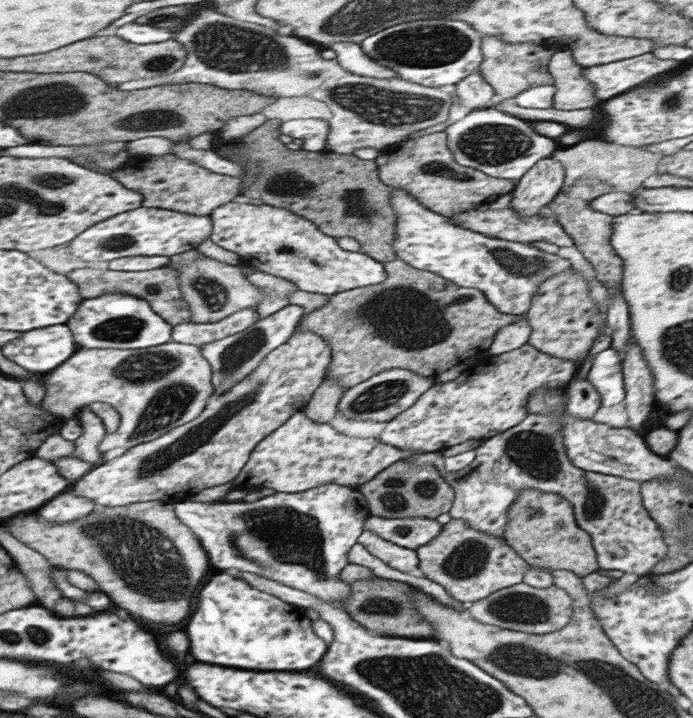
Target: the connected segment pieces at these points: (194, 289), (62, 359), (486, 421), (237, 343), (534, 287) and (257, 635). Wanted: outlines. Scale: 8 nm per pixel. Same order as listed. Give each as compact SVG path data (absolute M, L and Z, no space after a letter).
M194 250L186 253L170 256L170 263L180 264L179 269L183 282L183 292L192 309L192 322L213 323L227 319L235 312L244 309L256 308L259 303L265 300L265 293L261 288L256 287L254 282L243 273L238 266L230 266Z
M67 324L40 328L4 346L4 354L30 372L51 372L62 367L80 349Z
M524 344L516 350L492 358L490 362L482 365L474 364L471 367L474 372L470 374L470 382L468 378L466 382L462 382L462 376L460 376L446 384L435 383L414 407L386 423L386 428L377 438L380 442L390 444L394 448L416 450L418 453L442 451L472 438L474 440L491 439L504 431L511 430L512 426L516 426L530 414L528 403L530 403L530 396L533 396L536 391L552 390L554 387L566 388L571 384L572 378L575 378L579 367L580 365L572 360L550 356L530 344Z
M289 304L278 309L274 314L262 318L262 320L254 321L252 326L242 330L239 334L202 346L203 356L211 364L214 371L212 381L214 382L216 397L223 396L224 392L230 391L241 380L246 379L256 370L262 360L267 358L270 352L287 343L296 332L298 322L304 313L304 308Z
M390 186L394 192L394 207L399 213L398 238L395 242L398 259L407 261L408 265L423 271L438 274L441 278L464 287L465 289L480 290L499 312L513 315L526 314L531 309L533 297L538 293L538 288L546 283L552 276L572 269L569 259L548 254L534 244L512 242L496 237L489 237L484 233L464 229L448 220L448 217L432 212L425 205L420 204L414 196L406 194L398 187Z
M216 574L208 584L204 585L203 590L204 592L200 592L198 596L198 608L192 616L192 624L186 629L192 638L192 654L196 656L196 660L206 664L240 668L240 670L282 672L282 670L308 670L314 664L318 664L318 660L322 660L322 656L326 654L328 646L322 638L318 638L312 632L310 620L308 626L302 622L306 618L302 618L304 612L300 610L300 606L280 600L271 593L256 589L240 576L230 576L230 574Z

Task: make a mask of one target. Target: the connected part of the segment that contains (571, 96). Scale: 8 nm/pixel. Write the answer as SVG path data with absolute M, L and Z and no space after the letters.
M571 49L555 50L549 62L549 74L553 77L556 94L552 108L578 110L599 106L600 100L594 96L594 86L584 78L582 70L575 64Z

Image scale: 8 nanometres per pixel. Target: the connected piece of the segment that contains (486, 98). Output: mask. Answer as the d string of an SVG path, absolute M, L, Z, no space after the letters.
M478 73L470 74L455 84L460 104L466 110L478 110L494 106L497 99L495 90Z

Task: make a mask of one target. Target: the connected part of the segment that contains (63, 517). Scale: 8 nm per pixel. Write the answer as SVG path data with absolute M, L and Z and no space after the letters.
M66 492L64 496L58 496L48 506L42 508L40 516L52 522L72 522L78 518L84 518L96 510L96 502L76 496L74 492Z

